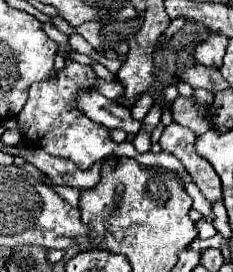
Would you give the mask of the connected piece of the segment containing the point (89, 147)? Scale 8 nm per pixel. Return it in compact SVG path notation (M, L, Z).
M61 44L57 52L59 52L59 56L63 56L67 60L65 68L61 72L57 72L55 78L45 80L45 82L37 82L35 86L31 86L29 88L29 98L27 98L27 102L23 106L23 110L17 114L17 122L19 122L19 128L21 128L23 138L29 140L29 142L33 142L33 144L39 144L51 156L69 158L81 170L89 170L97 160L109 158L109 156L133 158L141 166L163 166L163 168L169 168L169 170L175 170L175 172L179 172L183 176L185 190L193 200L192 208L198 211L202 217L213 220L214 216L211 204L192 182L191 177L185 174L183 164L173 154L169 154L169 152L159 152L159 154L147 152L147 154L139 154L135 150L135 146L131 142L127 142L127 140L121 142L121 144L117 144L117 142L113 142L109 138L109 130L105 126L99 126L97 122L89 120L83 114L83 110L77 108L77 94L81 90L95 90L97 74L93 72L91 66L83 66L83 64L79 64L79 62L75 62L75 60L69 58L69 52L71 52L71 46L69 44Z

